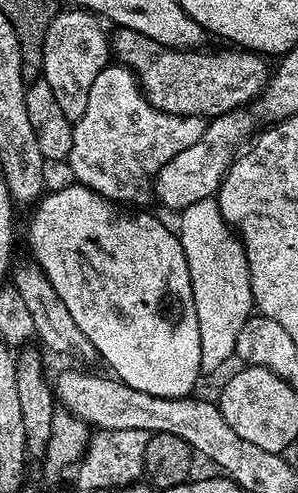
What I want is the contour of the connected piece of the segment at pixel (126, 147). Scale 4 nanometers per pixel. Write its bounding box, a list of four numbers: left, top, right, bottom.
[66,63,206,203]

